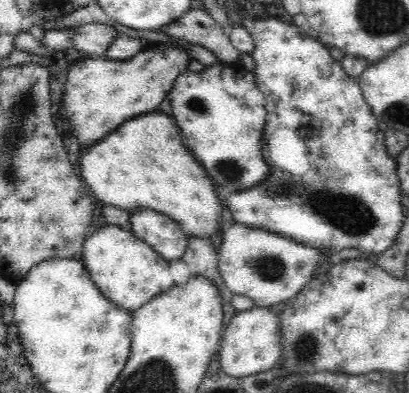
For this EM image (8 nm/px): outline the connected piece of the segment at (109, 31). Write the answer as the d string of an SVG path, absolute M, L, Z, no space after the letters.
M106 23L83 24L73 29L72 52L77 56L98 57L107 53L108 46L120 33L113 25Z

